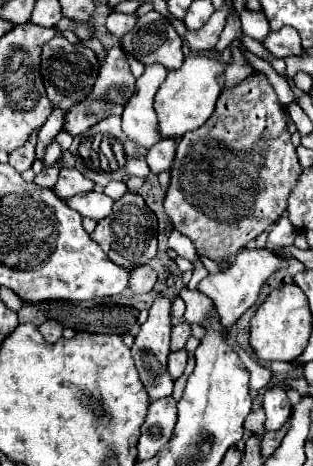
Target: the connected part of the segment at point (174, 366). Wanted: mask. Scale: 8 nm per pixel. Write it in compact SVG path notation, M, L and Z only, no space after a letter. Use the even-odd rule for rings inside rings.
M179 350L179 352L171 352L169 354L169 362L167 362L167 372L173 380L177 380L183 370L187 366L187 350Z

